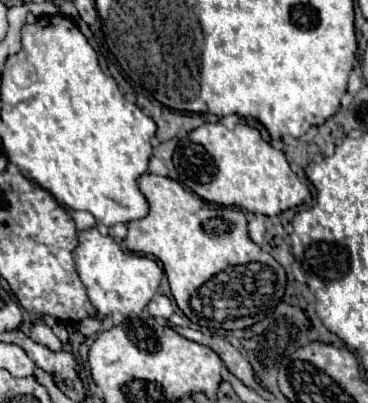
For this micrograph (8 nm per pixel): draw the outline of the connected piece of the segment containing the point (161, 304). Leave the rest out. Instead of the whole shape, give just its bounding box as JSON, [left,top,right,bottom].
[149,296,173,318]

